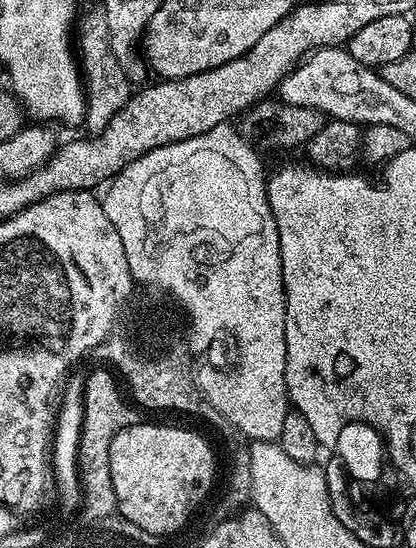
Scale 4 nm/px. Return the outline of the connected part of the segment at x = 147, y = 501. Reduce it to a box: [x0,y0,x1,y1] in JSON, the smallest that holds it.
[109,422,211,531]

